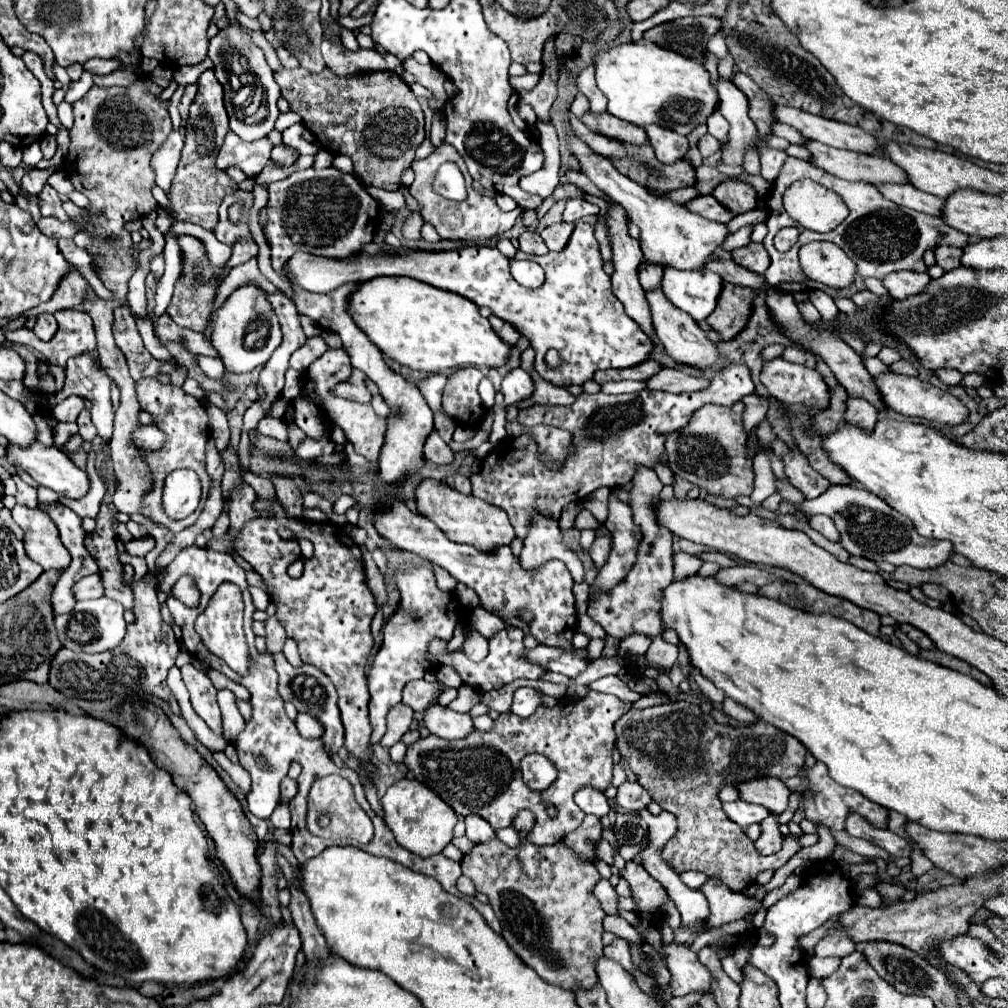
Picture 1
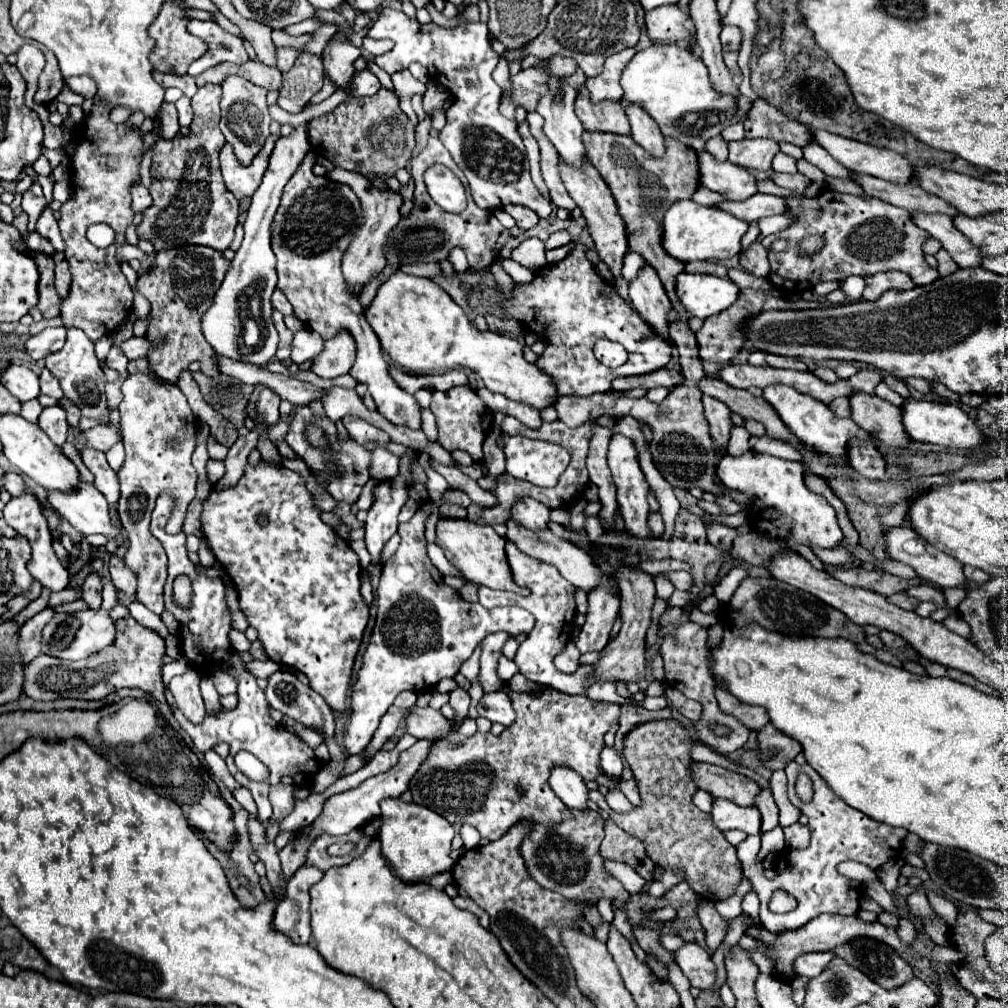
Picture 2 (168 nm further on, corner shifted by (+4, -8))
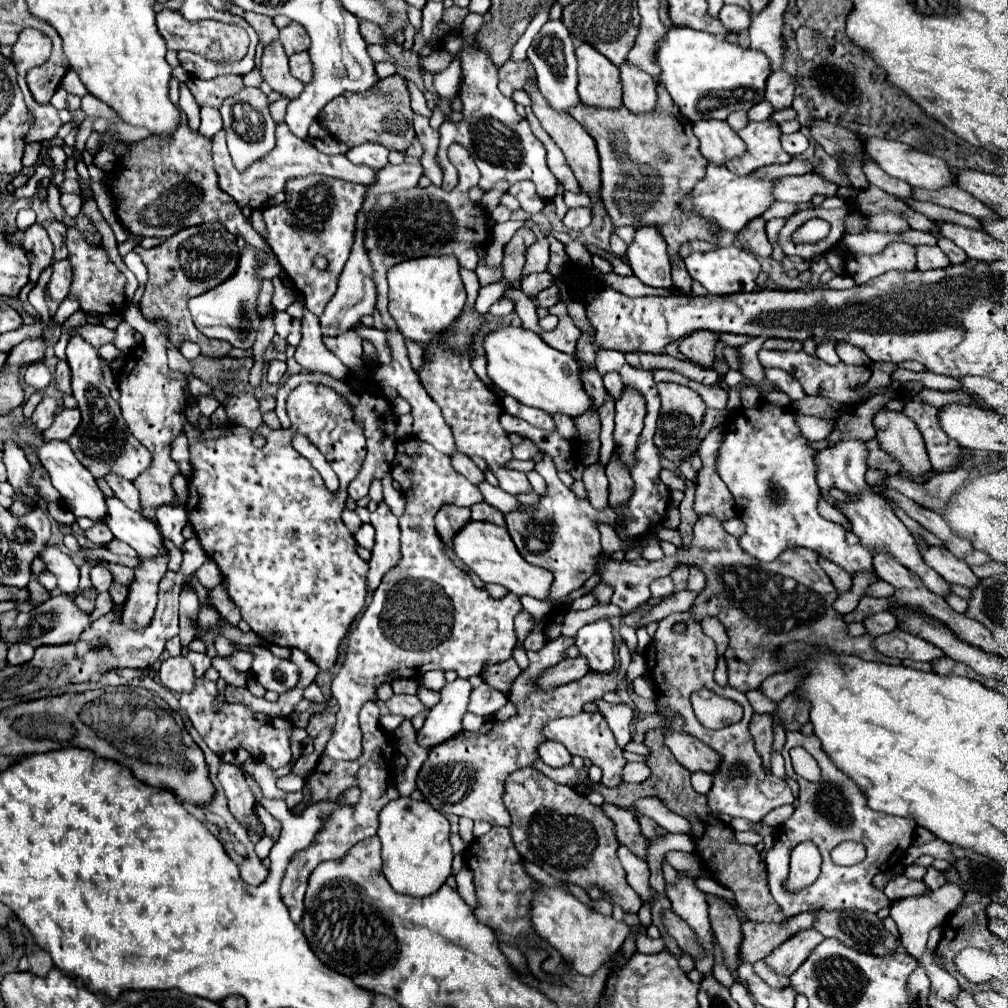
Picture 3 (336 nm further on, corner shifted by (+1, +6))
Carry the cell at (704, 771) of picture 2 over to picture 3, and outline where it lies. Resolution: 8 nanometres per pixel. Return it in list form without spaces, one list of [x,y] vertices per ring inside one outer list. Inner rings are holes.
[[[667,728],[665,744],[673,752],[677,762],[683,764],[691,772],[701,770],[701,772],[713,774],[721,766],[721,756],[691,734],[679,734],[679,732],[673,732]]]

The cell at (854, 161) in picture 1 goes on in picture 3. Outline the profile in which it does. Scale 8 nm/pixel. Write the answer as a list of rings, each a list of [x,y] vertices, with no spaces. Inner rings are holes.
[[[955,184],[951,186],[943,186],[939,190],[927,190],[927,188],[913,188],[913,198],[917,200],[927,200],[945,208],[953,208],[957,212],[965,212],[973,218],[979,220],[989,220],[989,218],[999,218],[997,214],[993,214],[991,208],[987,208],[985,204],[981,204],[977,198],[973,198],[969,192],[957,188]]]

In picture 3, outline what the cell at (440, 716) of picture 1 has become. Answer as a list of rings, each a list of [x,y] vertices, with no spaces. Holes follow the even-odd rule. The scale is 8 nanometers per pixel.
[[[393,696],[391,700],[385,702],[387,708],[393,712],[393,714],[399,714],[403,718],[413,718],[417,714],[423,714],[425,710],[429,710],[421,700],[419,696]]]

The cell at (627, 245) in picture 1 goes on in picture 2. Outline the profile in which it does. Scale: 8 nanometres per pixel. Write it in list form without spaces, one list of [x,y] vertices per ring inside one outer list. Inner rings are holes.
[[[560,158],[558,168],[562,170],[562,182],[564,182],[568,194],[574,198],[574,202],[582,210],[582,216],[590,224],[588,230],[590,230],[590,236],[596,244],[596,252],[598,252],[600,260],[612,270],[614,276],[620,276],[622,258],[628,252],[628,238],[626,238],[624,220],[618,214],[618,206],[614,206],[614,198],[610,196],[606,182],[602,180],[598,170],[588,160],[586,160],[586,166],[582,166],[582,170],[574,170],[574,166],[566,166],[566,162],[562,162],[562,158]]]

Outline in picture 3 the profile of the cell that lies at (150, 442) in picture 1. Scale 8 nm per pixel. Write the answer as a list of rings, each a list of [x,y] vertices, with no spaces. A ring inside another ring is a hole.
[[[61,410],[57,414],[57,420],[51,424],[51,428],[45,430],[45,436],[67,440],[77,432],[77,426],[81,426],[81,412],[79,410]]]

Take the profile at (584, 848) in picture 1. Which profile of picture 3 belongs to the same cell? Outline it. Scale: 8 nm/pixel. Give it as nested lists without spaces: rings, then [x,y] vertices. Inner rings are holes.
[[[521,768],[507,778],[505,806],[511,814],[511,836],[519,854],[567,884],[583,890],[599,888],[625,912],[637,914],[643,900],[629,886],[625,870],[615,856],[619,844],[613,836],[613,822],[587,796],[577,794],[571,786],[555,784],[535,768]]]

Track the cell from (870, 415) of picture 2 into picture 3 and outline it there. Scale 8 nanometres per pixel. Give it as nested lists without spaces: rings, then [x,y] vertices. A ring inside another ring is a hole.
[[[881,408],[873,416],[873,426],[877,428],[881,448],[895,456],[901,464],[901,472],[909,472],[915,482],[921,482],[923,472],[929,472],[931,464],[917,424],[913,424],[913,420],[903,412]]]

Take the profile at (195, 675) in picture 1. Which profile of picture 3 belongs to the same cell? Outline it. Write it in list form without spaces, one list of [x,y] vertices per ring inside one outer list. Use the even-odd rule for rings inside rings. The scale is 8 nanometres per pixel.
[[[167,658],[159,668],[159,682],[171,692],[191,692],[195,688],[195,672],[187,658]]]

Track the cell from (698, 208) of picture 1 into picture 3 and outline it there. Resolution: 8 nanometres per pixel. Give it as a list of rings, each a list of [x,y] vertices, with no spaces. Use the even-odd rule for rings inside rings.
[[[809,172],[809,174],[803,174],[803,176],[785,176],[785,178],[779,178],[773,184],[771,190],[773,190],[775,200],[793,202],[793,204],[805,204],[815,194],[835,196],[837,194],[837,184],[825,180],[819,174]]]

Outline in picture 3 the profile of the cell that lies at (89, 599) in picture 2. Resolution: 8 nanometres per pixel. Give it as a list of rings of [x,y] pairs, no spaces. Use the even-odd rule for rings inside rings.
[[[89,588],[89,590],[81,592],[81,594],[77,594],[77,596],[75,596],[77,606],[79,606],[79,608],[85,608],[87,612],[91,612],[91,610],[95,608],[95,596],[97,596],[97,590],[95,590],[95,588]]]

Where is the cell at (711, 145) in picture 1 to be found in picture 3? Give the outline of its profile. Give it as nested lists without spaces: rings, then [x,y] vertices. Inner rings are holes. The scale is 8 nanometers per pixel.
[[[740,110],[737,112],[732,112],[726,119],[730,127],[736,133],[743,129],[749,123],[747,111]]]

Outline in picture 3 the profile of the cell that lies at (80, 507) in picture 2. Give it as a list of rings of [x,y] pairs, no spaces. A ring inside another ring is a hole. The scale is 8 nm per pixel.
[[[105,498],[107,514],[99,520],[109,526],[115,538],[127,542],[141,558],[157,556],[167,552],[163,546],[163,536],[157,532],[157,524],[141,512],[129,510],[119,498]]]

